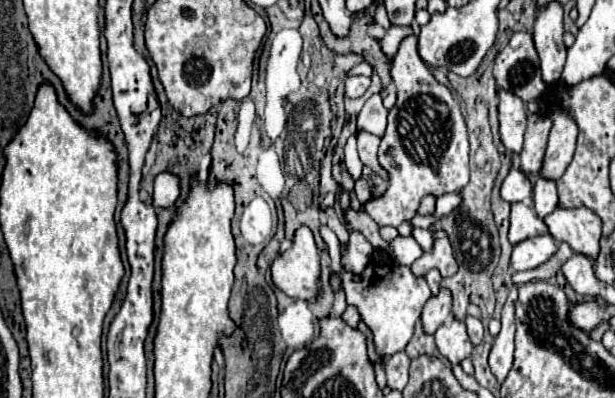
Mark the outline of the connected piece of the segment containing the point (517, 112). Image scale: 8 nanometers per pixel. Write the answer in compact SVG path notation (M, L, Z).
M499 90L499 124L501 142L511 152L521 152L523 134L527 128L527 104L507 90Z

